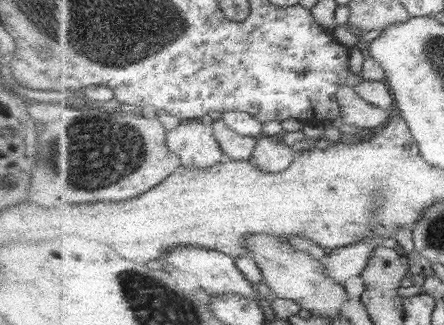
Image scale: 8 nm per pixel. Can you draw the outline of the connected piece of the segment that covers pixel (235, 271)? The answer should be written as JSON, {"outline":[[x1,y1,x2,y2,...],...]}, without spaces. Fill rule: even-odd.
{"outline":[[176,246,170,248,168,252,168,262,174,264,176,268,194,274,200,280,200,286,206,290,208,295,224,296,224,294,238,294,244,298,258,301,260,295,254,287,254,283,246,278,246,275,240,271,240,267,236,264,236,259,233,256,217,250,208,250,200,246]]}

